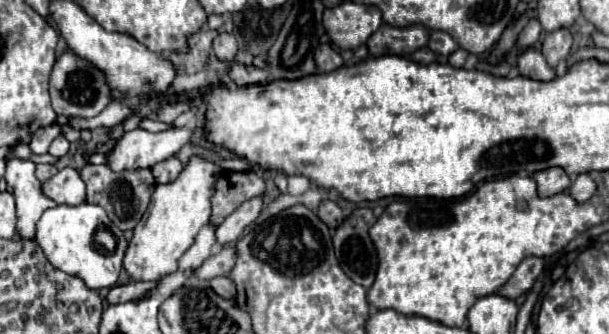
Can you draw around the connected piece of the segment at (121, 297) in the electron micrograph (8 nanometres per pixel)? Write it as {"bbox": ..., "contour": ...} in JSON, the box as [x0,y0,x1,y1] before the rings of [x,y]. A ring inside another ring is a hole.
{"bbox":[105,282,155,304],"contour":[[[129,282],[123,286],[113,286],[109,290],[109,294],[105,296],[105,300],[109,304],[121,304],[121,302],[129,302],[135,298],[141,298],[143,294],[147,294],[151,288],[155,288],[155,282]]]}

